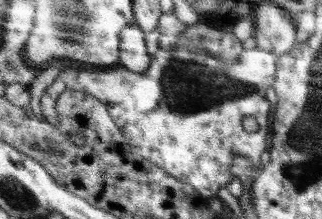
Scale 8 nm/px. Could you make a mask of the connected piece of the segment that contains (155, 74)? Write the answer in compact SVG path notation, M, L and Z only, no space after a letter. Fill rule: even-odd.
M186 41L179 46L180 48L178 45L174 46L169 52L159 48L152 51L152 61L144 72L134 72L122 66L107 70L63 70L40 96L40 112L50 124L58 124L57 101L66 90L92 94L108 107L114 122L122 126L122 134L126 134L126 140L138 150L138 154L168 171L174 178L193 186L194 190L198 190L209 200L216 197L218 190L226 187L234 178L230 168L236 156L248 156L252 168L256 172L260 169L258 162L262 158L262 152L266 152L268 148L266 138L270 134L270 104L266 102L266 90L276 81L278 58L256 47L242 52L242 56L234 63L222 63L206 50L202 50L200 43ZM244 116L252 116L256 120L256 132L248 132L242 127Z

